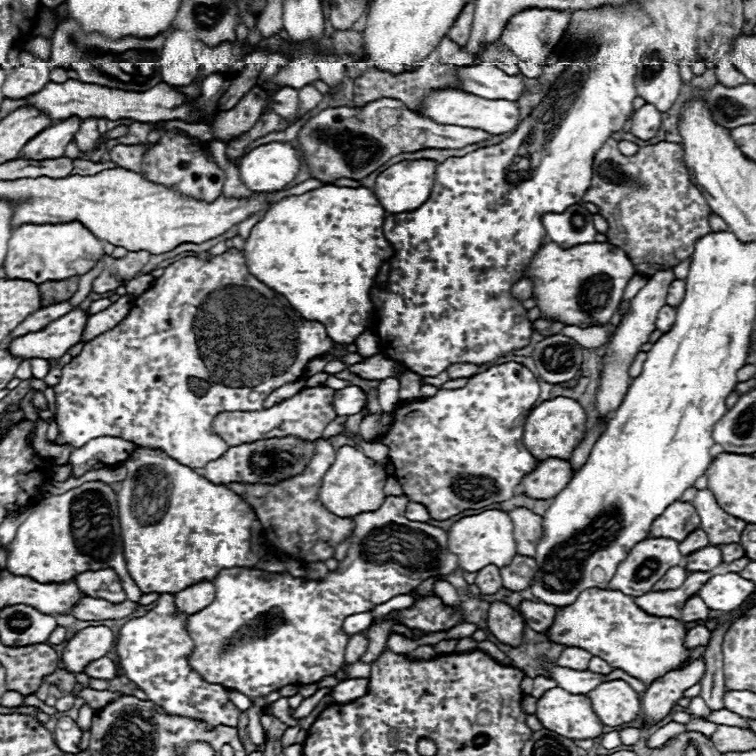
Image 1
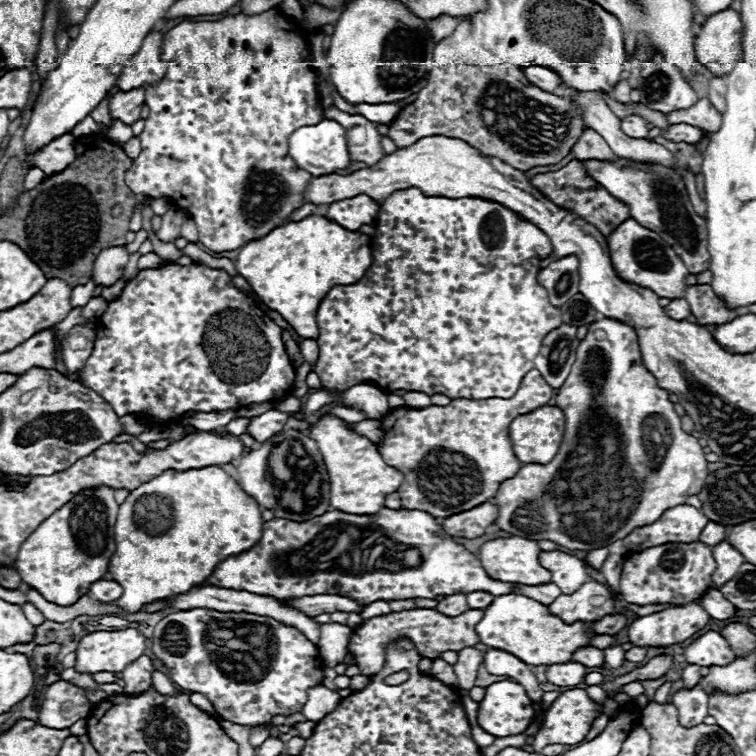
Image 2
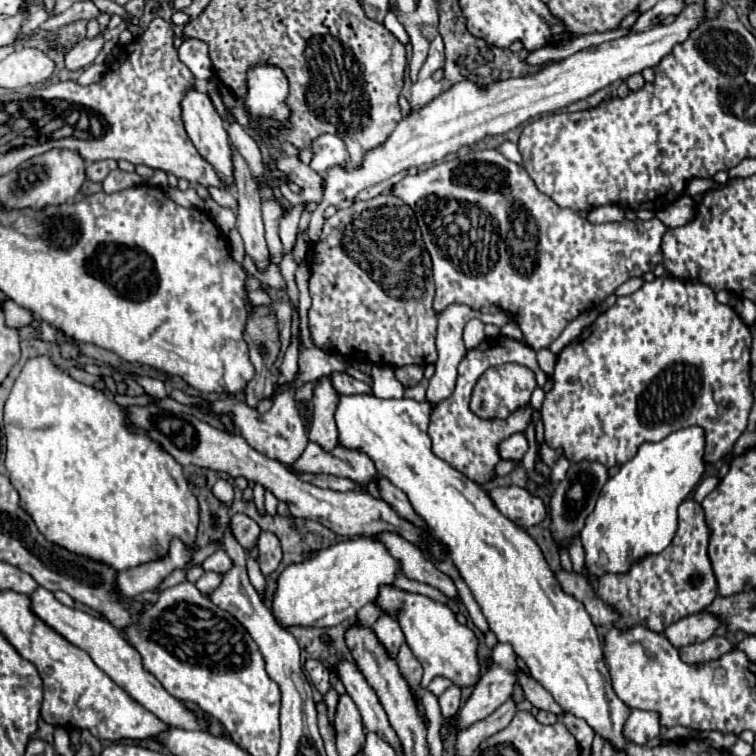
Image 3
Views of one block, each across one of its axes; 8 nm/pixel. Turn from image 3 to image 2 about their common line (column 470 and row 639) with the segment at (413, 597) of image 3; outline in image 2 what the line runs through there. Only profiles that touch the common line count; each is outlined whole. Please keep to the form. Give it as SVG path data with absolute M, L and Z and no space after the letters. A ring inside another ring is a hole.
M692 600L684 606L670 606L634 620L628 626L628 640L634 646L670 646L688 640L708 622L710 614L700 600Z

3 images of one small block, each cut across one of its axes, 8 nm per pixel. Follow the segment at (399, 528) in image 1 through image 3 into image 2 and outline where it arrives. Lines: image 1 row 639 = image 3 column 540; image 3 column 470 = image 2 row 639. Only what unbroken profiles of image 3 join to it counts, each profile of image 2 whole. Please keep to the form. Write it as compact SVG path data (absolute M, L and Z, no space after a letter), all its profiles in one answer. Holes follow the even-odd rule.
M178 610L158 622L152 652L168 668L168 676L178 688L204 694L228 722L254 726L270 722L276 714L300 712L306 690L324 680L326 668L320 662L318 648L298 628L270 616L252 614L252 624L264 636L250 636L248 612Z

